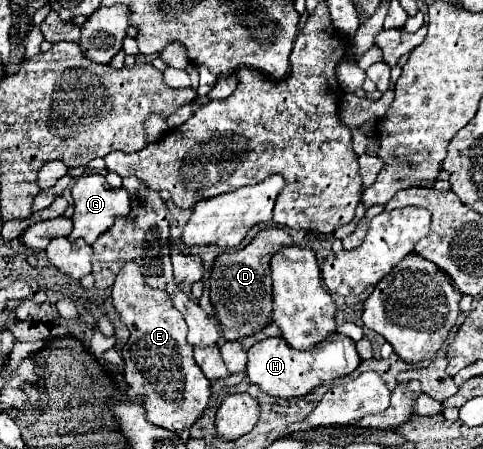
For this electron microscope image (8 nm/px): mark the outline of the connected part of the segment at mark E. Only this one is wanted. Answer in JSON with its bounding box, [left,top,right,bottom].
[113,263,211,433]

